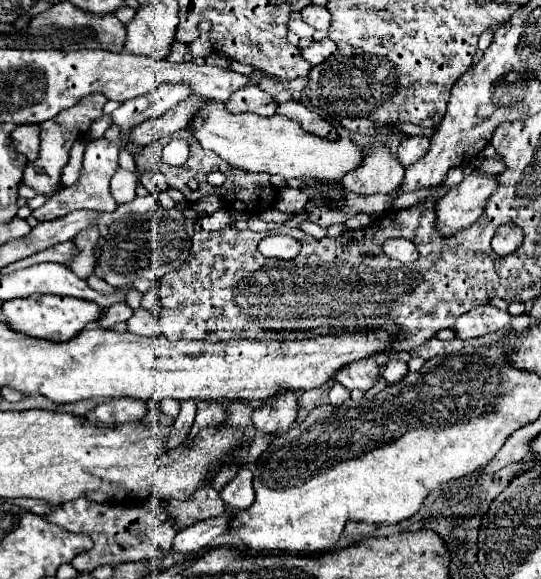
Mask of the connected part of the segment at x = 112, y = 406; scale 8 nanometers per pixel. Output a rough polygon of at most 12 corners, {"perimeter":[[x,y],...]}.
{"perimeter":[[132,398],[100,404],[94,416],[102,424],[142,420],[146,404]]}

